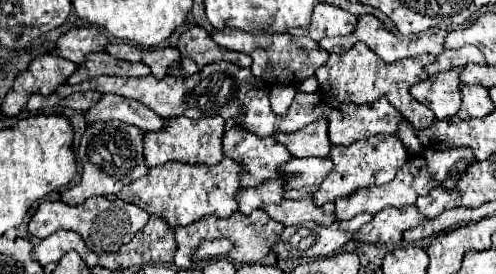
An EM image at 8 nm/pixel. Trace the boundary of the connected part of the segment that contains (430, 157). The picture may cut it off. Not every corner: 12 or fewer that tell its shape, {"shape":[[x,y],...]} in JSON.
{"shape":[[425,150],[435,180],[453,176],[459,160],[475,161],[472,150]]}

